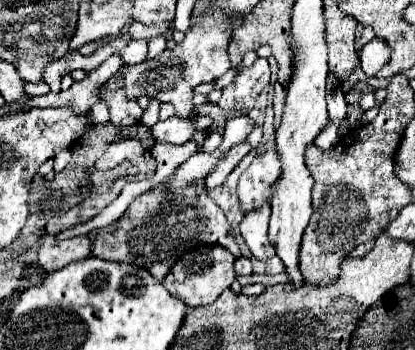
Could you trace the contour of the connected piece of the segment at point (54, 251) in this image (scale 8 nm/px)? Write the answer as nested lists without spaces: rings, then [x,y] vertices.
[[[43,235],[39,247],[39,263],[47,273],[63,269],[65,265],[87,259],[91,251],[91,239],[87,235],[75,239],[55,239],[53,235]]]

